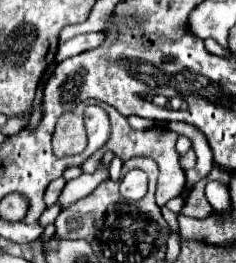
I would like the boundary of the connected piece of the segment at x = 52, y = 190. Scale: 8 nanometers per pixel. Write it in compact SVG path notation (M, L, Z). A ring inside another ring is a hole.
M56 178L56 180L46 188L46 196L44 196L46 204L54 204L54 202L58 200L58 196L60 196L60 192L62 192L64 184L66 184L66 180L64 180L64 178Z

